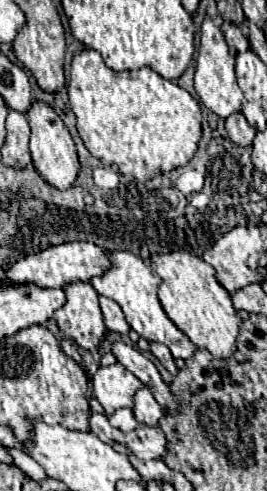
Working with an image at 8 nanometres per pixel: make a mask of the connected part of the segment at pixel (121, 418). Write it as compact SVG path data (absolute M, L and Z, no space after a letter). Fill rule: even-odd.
M119 408L119 410L109 418L109 422L111 422L111 426L119 428L121 432L131 432L131 430L135 430L135 428L139 426L139 422L135 420L131 408Z

